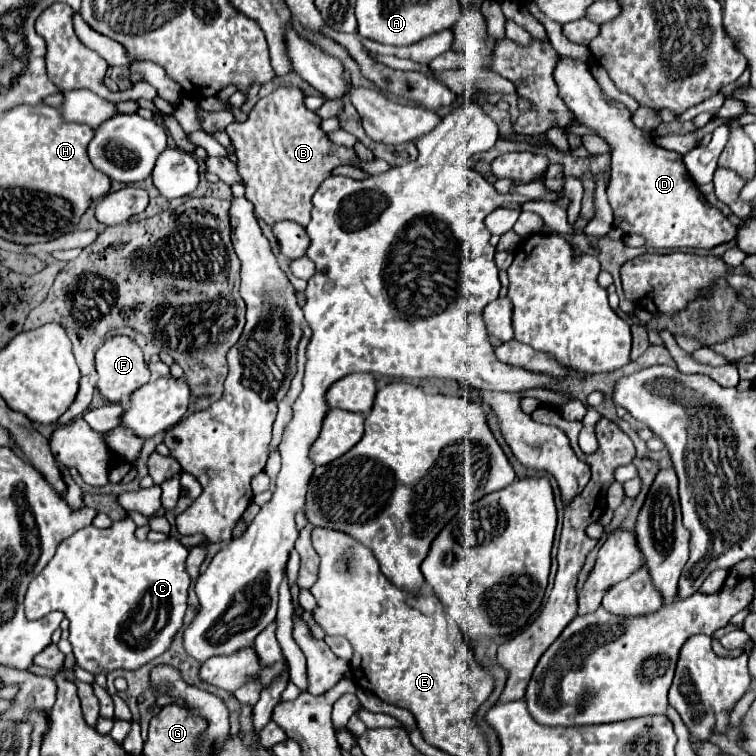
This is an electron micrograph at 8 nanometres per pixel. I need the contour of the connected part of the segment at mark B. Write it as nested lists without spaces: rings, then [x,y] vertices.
[[[280,87],[272,91],[270,95],[262,97],[250,111],[248,121],[244,123],[230,123],[226,127],[226,133],[230,137],[232,147],[236,149],[238,157],[238,171],[246,183],[246,199],[254,205],[254,215],[262,219],[266,225],[274,225],[278,221],[294,221],[302,227],[306,227],[312,211],[312,195],[318,189],[318,185],[330,177],[332,169],[338,165],[354,165],[356,151],[352,147],[334,147],[334,143],[326,137],[326,133],[320,129],[320,117],[314,111],[308,111],[304,107],[304,93],[296,87]]]

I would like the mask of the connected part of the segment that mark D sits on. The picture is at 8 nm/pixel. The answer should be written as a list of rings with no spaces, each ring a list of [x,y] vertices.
[[[560,57],[554,67],[554,81],[560,99],[576,119],[596,129],[610,143],[612,181],[608,185],[608,201],[614,211],[614,227],[620,227],[626,235],[638,233],[646,237],[646,247],[712,249],[736,239],[738,227],[722,211],[712,207],[686,177],[682,155],[652,145],[644,131],[632,127],[630,111],[602,93],[584,61]]]

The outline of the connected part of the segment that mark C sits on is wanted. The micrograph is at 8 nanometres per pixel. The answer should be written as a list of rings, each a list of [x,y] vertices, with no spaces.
[[[128,517],[116,521],[108,529],[86,527],[64,539],[46,565],[46,569],[30,583],[26,593],[26,617],[40,619],[46,611],[62,611],[70,619],[70,643],[76,665],[96,673],[110,673],[114,669],[138,669],[152,659],[160,657],[172,645],[174,635],[180,631],[188,607],[188,587],[192,583],[186,571],[188,549],[168,537],[166,541],[138,541],[134,535],[134,521]]]

